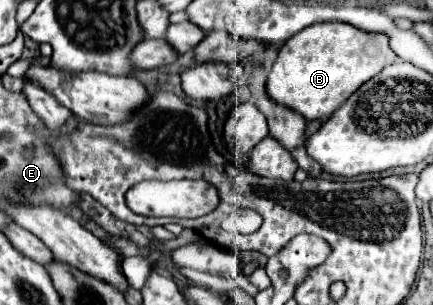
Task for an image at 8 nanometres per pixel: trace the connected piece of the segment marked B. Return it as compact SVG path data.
M342 22L312 24L286 40L282 50L278 50L278 58L266 80L266 94L276 104L302 114L308 122L322 122L370 76L376 76L394 60L398 60L398 56L392 54L392 48L382 34L358 32L358 28Z

